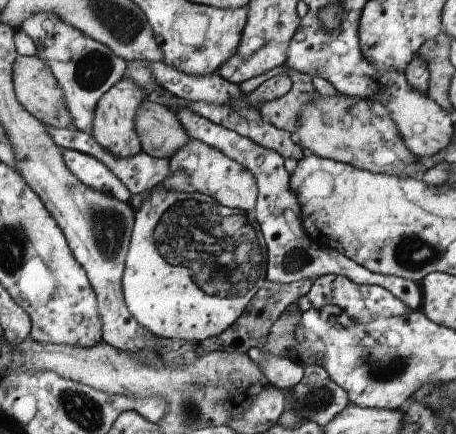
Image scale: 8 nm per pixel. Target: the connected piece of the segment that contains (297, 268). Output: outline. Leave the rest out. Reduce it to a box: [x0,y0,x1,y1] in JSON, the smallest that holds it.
[170,101,422,311]

